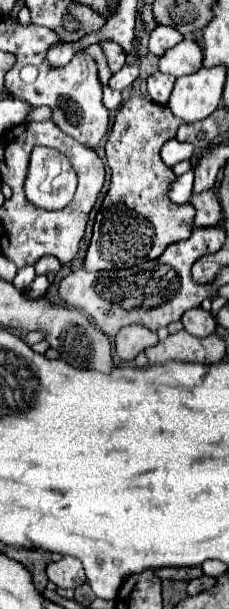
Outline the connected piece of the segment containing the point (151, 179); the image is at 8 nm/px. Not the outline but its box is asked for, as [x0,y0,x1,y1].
[84,97,194,271]

